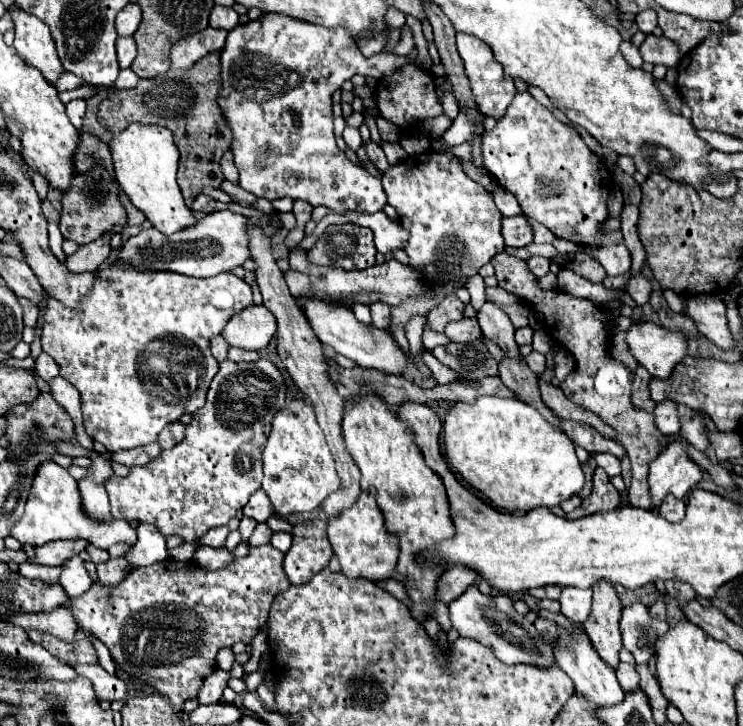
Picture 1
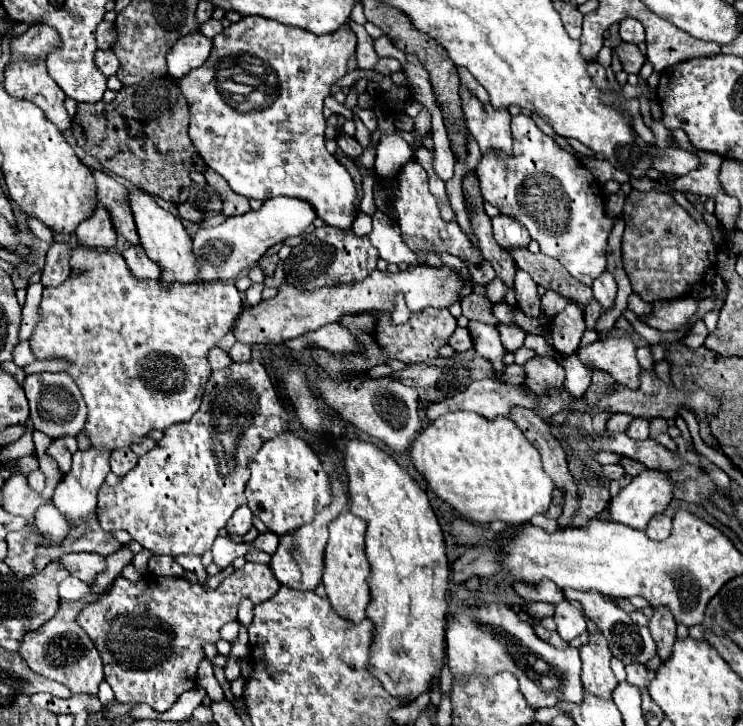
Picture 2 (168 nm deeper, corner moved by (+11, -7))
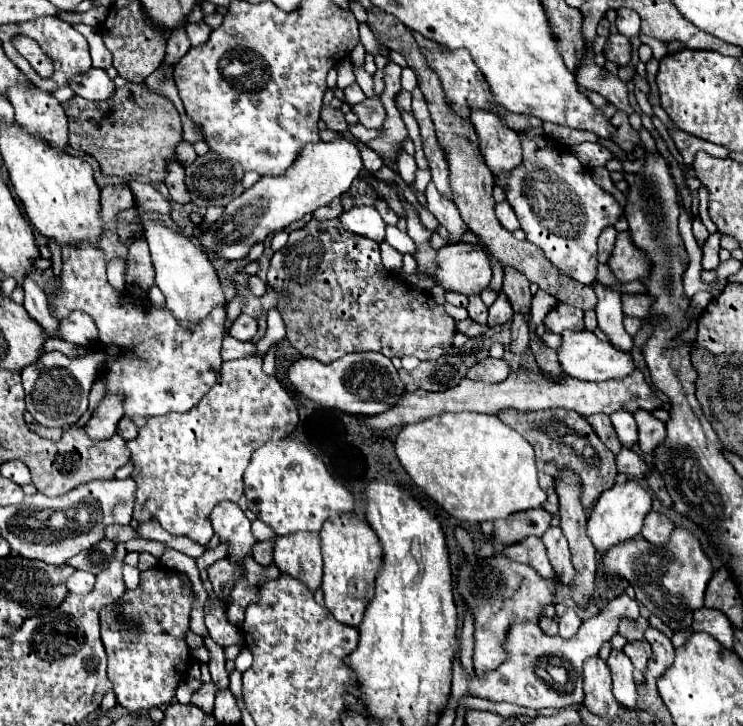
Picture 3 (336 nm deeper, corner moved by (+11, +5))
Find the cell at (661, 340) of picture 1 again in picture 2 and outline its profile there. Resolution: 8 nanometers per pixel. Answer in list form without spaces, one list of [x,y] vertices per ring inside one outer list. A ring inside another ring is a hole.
[[[604,338],[580,348],[578,356],[590,368],[602,368],[632,390],[640,388],[640,364],[636,358],[636,346],[630,338]]]

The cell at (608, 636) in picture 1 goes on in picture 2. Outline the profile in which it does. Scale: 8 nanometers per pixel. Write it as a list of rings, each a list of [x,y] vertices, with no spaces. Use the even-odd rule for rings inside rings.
[[[588,632],[588,634],[590,634],[588,644],[580,648],[582,684],[588,692],[610,698],[612,690],[618,686],[618,680],[614,672],[610,670],[612,652],[602,632]]]

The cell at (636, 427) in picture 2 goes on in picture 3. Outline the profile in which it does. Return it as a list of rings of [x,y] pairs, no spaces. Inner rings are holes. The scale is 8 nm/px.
[[[614,412],[610,416],[612,426],[616,430],[616,436],[622,444],[622,448],[632,448],[636,444],[636,422],[632,420],[630,412]]]

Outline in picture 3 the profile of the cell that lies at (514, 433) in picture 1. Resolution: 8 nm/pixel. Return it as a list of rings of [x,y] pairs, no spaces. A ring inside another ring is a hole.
[[[442,412],[442,414],[436,414],[436,416],[430,416],[430,418],[424,418],[416,424],[406,424],[400,434],[396,436],[396,456],[400,460],[400,464],[404,466],[404,470],[408,472],[408,476],[412,478],[412,482],[430,498],[434,500],[438,506],[442,506],[450,516],[454,516],[456,520],[464,520],[464,522],[494,522],[494,520],[500,520],[504,516],[510,516],[514,512],[522,512],[522,510],[530,510],[530,508],[540,508],[546,500],[546,494],[544,490],[538,486],[538,470],[536,470],[536,458],[534,458],[534,450],[532,446],[512,428],[508,428],[506,424],[500,422],[500,418],[496,414],[488,416],[488,414],[478,414],[478,412]]]

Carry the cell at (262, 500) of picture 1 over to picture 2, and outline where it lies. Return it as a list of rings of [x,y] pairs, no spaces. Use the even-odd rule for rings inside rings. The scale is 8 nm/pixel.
[[[244,504],[244,506],[240,506],[240,508],[234,512],[234,516],[230,518],[230,522],[226,524],[226,530],[228,530],[230,534],[240,534],[240,536],[244,536],[250,528],[252,528],[252,510],[248,508],[248,504]]]

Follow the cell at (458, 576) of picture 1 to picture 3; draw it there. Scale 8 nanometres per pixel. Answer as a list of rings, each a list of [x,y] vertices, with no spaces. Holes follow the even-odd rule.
[[[544,508],[516,512],[504,520],[494,522],[494,540],[506,546],[524,540],[530,534],[542,536],[542,532],[546,532],[546,528],[550,526],[550,520],[552,514],[546,512]]]

